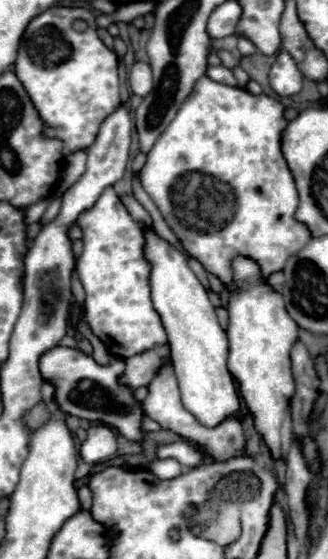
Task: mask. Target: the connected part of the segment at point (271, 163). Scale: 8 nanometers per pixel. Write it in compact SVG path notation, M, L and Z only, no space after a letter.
M204 75L148 151L146 165L140 169L144 191L158 205L186 253L198 259L208 273L216 275L228 291L234 289L232 261L238 255L252 257L260 265L262 281L268 281L272 273L284 269L284 261L296 249L302 249L312 239L310 231L294 219L298 191L280 151L280 133L284 127L284 107L278 99L264 93L252 95L246 89L216 83Z

